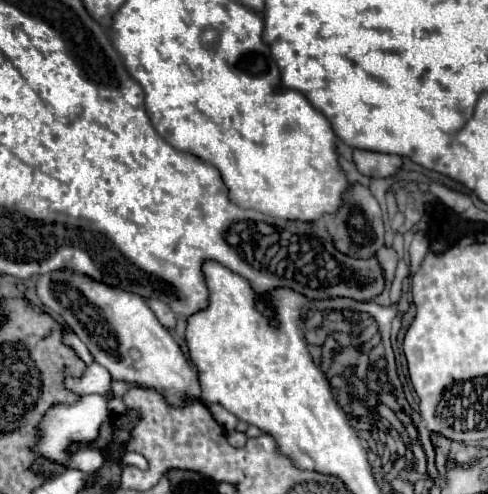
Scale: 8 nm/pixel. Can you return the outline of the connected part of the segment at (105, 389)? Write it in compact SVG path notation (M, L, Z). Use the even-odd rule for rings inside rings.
M91 363L91 365L87 365L87 369L83 371L81 377L65 375L63 383L65 383L65 389L69 389L77 395L97 393L97 395L103 395L105 399L109 399L109 395L111 395L111 377L107 373L109 371L105 371L105 367L101 367L97 363Z

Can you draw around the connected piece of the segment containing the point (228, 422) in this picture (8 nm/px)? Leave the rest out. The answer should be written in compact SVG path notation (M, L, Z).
M203 403L203 405L211 411L213 419L217 419L217 423L221 423L221 427L225 427L227 431L233 431L233 429L235 429L235 425L237 425L237 417L235 417L231 411L227 411L225 407L221 407L219 403L215 403L215 405L211 405L211 403Z

